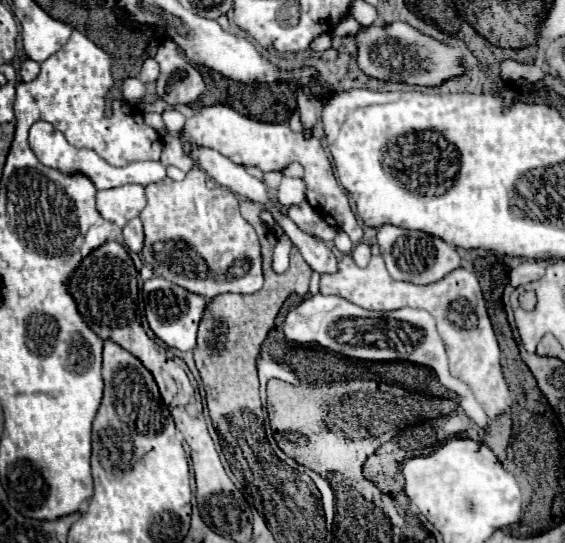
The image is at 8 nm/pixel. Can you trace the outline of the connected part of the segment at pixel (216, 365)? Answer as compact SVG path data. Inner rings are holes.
M244 200L240 204L242 216L254 226L260 246L262 246L262 258L264 258L264 288L254 294L218 294L212 300L208 300L200 328L198 328L198 344L194 348L194 360L196 368L200 372L204 390L206 390L206 406L210 410L214 428L220 436L220 444L228 444L228 448L240 448L242 450L242 438L230 430L228 416L236 414L260 414L260 396L258 396L258 372L256 372L256 358L260 356L260 346L266 340L274 318L278 310L282 308L284 300L292 294L306 294L308 284L312 278L312 268L304 262L300 250L294 246L294 252L290 254L290 268L284 274L276 274L272 270L272 252L276 246L276 236L270 234L270 230L260 220L260 206Z

